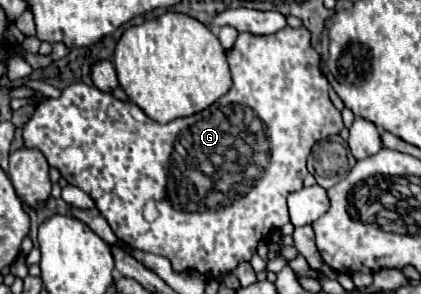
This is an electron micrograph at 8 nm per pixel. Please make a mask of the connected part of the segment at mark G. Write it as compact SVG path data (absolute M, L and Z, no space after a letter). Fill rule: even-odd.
M286 26L282 32L276 32L270 36L240 34L236 38L234 46L226 52L226 56L228 56L228 64L230 64L232 80L234 80L232 88L222 98L218 98L212 106L208 106L206 110L202 110L194 116L176 118L168 124L158 124L158 122L150 120L136 104L118 100L108 92L102 92L94 86L86 86L86 84L78 82L78 84L66 86L58 98L46 98L44 102L40 102L36 106L32 118L22 126L24 146L40 150L44 154L46 162L52 168L56 168L62 174L62 178L68 180L68 184L82 188L94 200L96 208L102 212L102 216L108 220L112 232L120 240L124 240L130 246L140 248L144 252L152 252L152 254L168 258L174 272L192 272L194 270L194 272L204 274L208 278L214 278L218 274L226 274L226 272L234 270L240 262L248 262L256 254L256 248L260 242L268 240L274 230L280 230L284 224L290 222L288 208L286 208L286 196L290 192L302 188L302 180L308 174L306 158L308 158L312 146L322 138L328 138L332 134L340 134L340 130L344 128L340 110L334 108L334 104L330 102L330 96L328 96L330 84L320 70L320 54L310 46L310 32L304 26L302 28ZM148 200L154 200L156 208L158 208L158 218L154 222L146 222L142 218L142 208Z

